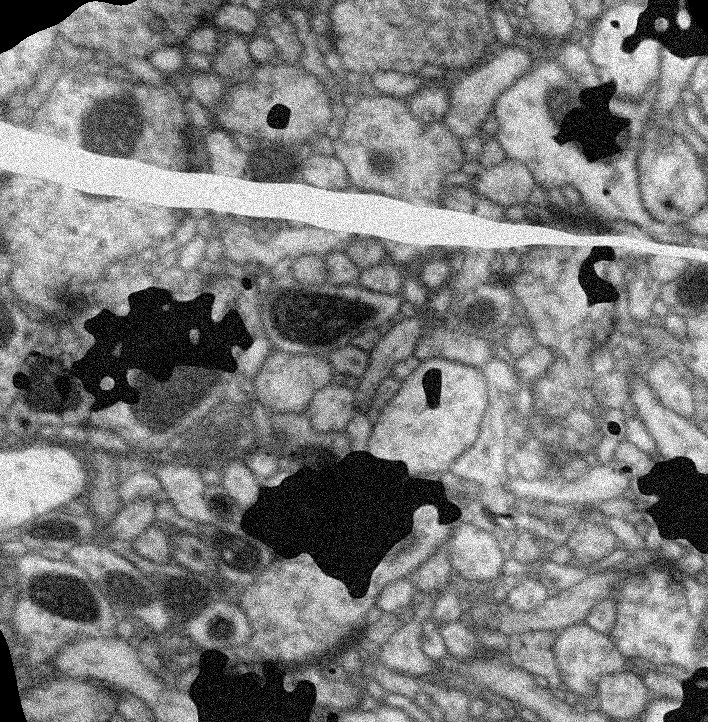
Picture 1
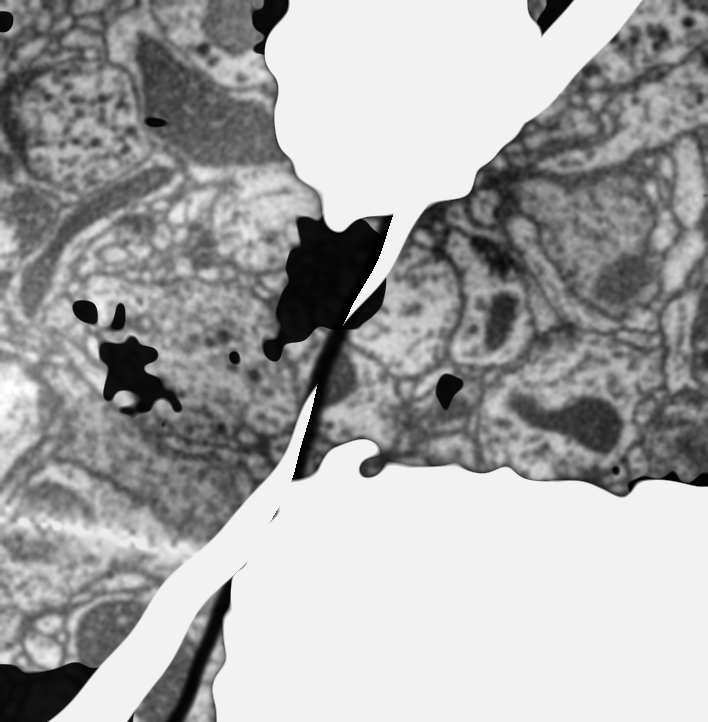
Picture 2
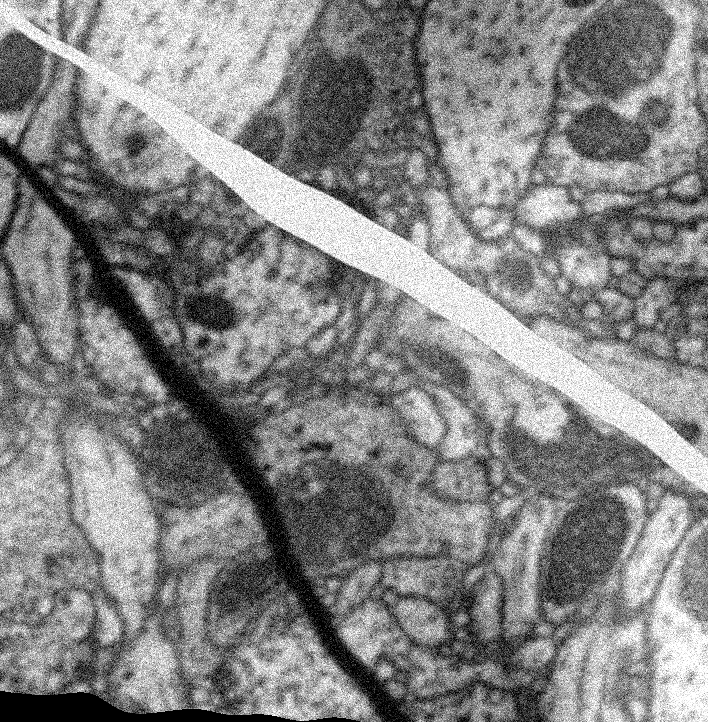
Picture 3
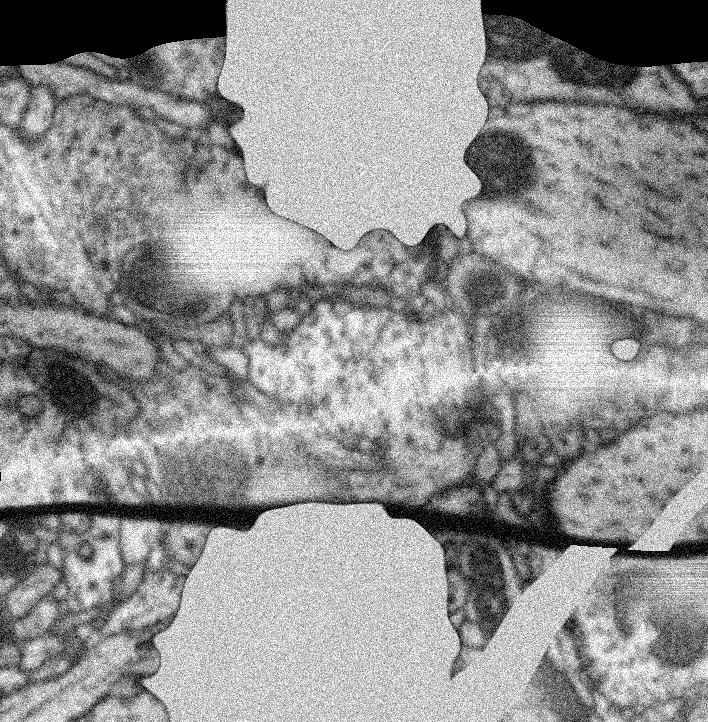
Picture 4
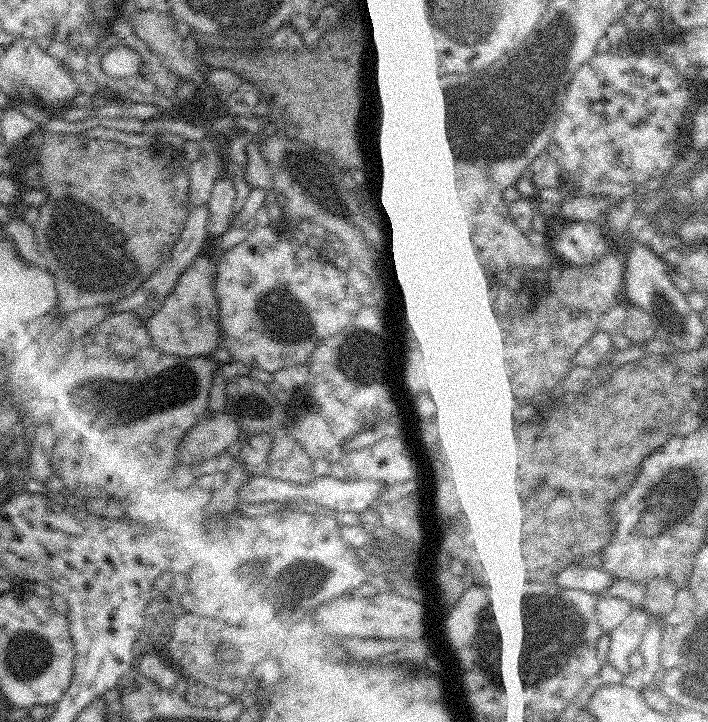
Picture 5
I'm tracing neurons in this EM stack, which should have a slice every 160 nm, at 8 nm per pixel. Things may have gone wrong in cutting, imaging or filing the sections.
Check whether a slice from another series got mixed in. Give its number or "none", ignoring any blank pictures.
1

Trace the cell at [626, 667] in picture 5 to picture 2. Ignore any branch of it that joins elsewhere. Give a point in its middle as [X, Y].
[44, 652]

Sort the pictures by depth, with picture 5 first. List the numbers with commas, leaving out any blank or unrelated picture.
5, 2, 4, 3

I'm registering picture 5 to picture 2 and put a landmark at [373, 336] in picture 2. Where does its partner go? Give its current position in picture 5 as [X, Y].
[317, 321]

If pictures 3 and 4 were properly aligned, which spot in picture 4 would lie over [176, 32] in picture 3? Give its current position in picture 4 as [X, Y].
[569, 166]

